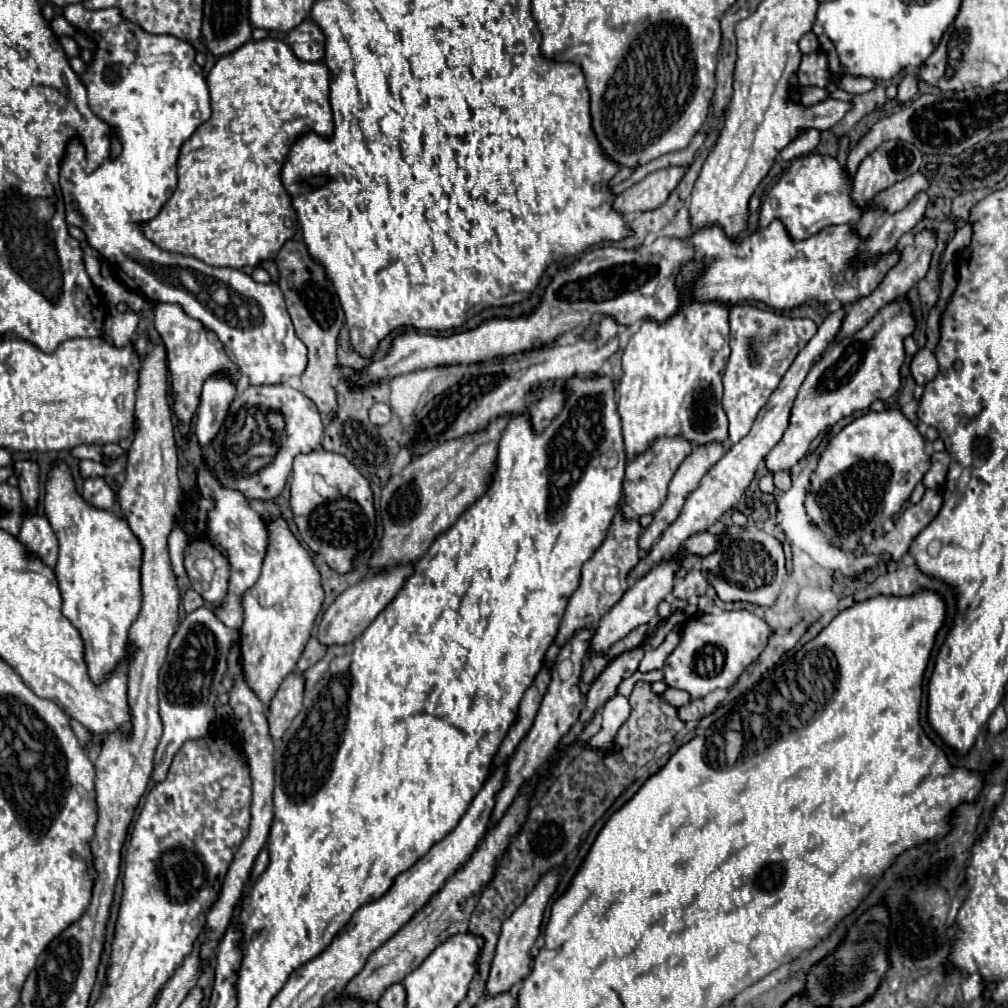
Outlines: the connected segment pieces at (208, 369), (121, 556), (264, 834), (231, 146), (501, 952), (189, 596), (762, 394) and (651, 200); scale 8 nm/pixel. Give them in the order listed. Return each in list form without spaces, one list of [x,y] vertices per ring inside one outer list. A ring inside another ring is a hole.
[[[157,303],[155,305],[155,329],[159,331],[159,335],[167,347],[169,371],[173,375],[173,391],[175,391],[175,413],[179,417],[181,435],[187,435],[191,415],[197,411],[201,383],[205,381],[205,375],[213,375],[213,371],[217,371],[217,367],[229,367],[229,371],[233,371],[233,379],[239,381],[239,371],[237,371],[235,363],[229,359],[229,355],[225,353],[223,343],[217,339],[217,335],[213,331],[209,331],[201,321],[189,317],[181,305]]]
[[[55,461],[47,473],[45,513],[47,513],[47,519],[59,539],[59,559],[55,565],[55,575],[57,575],[59,589],[63,595],[63,615],[81,633],[81,637],[85,641],[85,661],[89,667],[89,675],[95,683],[99,683],[119,663],[119,659],[125,657],[127,631],[141,611],[141,601],[143,601],[141,555],[143,555],[143,549],[125,519],[121,519],[113,511],[99,509],[99,507],[87,503],[79,495],[77,487],[75,487],[73,473],[63,461]]]
[[[237,645],[229,651],[227,663],[229,663],[229,673],[235,679],[235,685],[231,689],[229,705],[235,711],[237,731],[241,735],[243,751],[249,757],[249,769],[251,769],[251,779],[253,779],[251,829],[249,829],[249,835],[241,843],[241,847],[239,847],[239,851],[237,851],[237,855],[235,855],[235,859],[233,859],[233,863],[229,867],[229,873],[225,877],[225,883],[223,883],[223,889],[221,889],[221,895],[219,895],[217,903],[211,907],[211,911],[207,915],[207,923],[209,923],[209,927],[213,927],[213,935],[209,935],[209,943],[205,943],[205,947],[201,947],[201,957],[203,959],[209,959],[209,955],[213,955],[221,935],[229,927],[229,923],[233,919],[233,913],[235,913],[235,907],[237,907],[239,899],[243,897],[243,889],[245,889],[245,885],[249,881],[253,861],[259,855],[259,851],[263,849],[263,845],[265,845],[265,841],[269,837],[271,821],[273,821],[273,751],[275,751],[275,747],[273,747],[273,741],[269,739],[269,727],[267,727],[267,719],[265,719],[265,705],[257,699],[257,695],[249,689],[249,685],[241,677],[241,651],[239,651]]]
[[[261,39],[249,41],[221,57],[209,71],[207,85],[211,117],[181,145],[177,189],[155,219],[141,223],[141,231],[161,249],[195,257],[213,267],[253,267],[261,261],[275,259],[285,239],[291,239],[297,231],[297,215],[281,183],[281,167],[299,135],[315,131],[331,137],[333,133],[329,69],[323,63],[299,61],[289,45],[279,39]]]
[[[557,869],[549,871],[549,875],[545,875],[545,879],[541,879],[541,883],[537,883],[535,891],[525,899],[525,903],[503,923],[499,943],[497,943],[497,953],[491,961],[491,971],[489,971],[489,977],[487,977],[487,983],[485,983],[487,995],[495,997],[499,993],[511,991],[517,983],[521,983],[529,975],[529,971],[531,971],[529,949],[535,945],[535,941],[539,937],[539,927],[541,927],[541,921],[543,921],[543,911],[545,911],[547,899],[551,897],[551,893],[557,887],[557,873],[559,873]]]
[[[187,589],[185,597],[183,597],[183,607],[185,607],[185,611],[189,613],[189,611],[195,611],[197,607],[203,607],[203,605],[205,605],[205,603],[203,603],[201,595],[199,595],[195,589]]]
[[[733,305],[729,309],[729,327],[731,357],[723,375],[723,407],[729,417],[729,439],[731,443],[737,443],[749,433],[757,411],[765,405],[765,399],[769,399],[773,387],[777,387],[781,375],[785,375],[797,353],[817,333],[817,323],[811,319],[791,319],[775,315],[773,311],[763,311],[753,305]]]
[[[681,167],[671,169],[659,169],[651,175],[647,175],[643,181],[633,185],[631,189],[625,189],[615,201],[613,209],[621,215],[637,213],[637,211],[653,211],[665,203],[673,187],[677,187],[677,179],[681,179]]]

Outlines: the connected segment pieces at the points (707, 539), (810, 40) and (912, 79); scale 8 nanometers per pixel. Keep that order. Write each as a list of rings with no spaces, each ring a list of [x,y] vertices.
[[[709,533],[709,535],[693,535],[693,539],[687,539],[685,547],[689,547],[689,551],[685,553],[697,553],[697,555],[709,555],[709,551],[715,551],[719,543],[719,535],[717,533]]]
[[[807,33],[799,41],[799,47],[801,47],[801,53],[815,53],[815,51],[819,51],[819,41],[817,41],[815,33]]]
[[[905,73],[903,81],[899,83],[899,93],[897,93],[897,101],[905,103],[909,99],[913,99],[917,95],[917,85],[919,85],[919,77],[913,73]]]

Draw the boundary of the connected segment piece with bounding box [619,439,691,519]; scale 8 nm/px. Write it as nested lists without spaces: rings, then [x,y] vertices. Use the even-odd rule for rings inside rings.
[[[657,439],[641,459],[633,459],[633,463],[625,469],[623,479],[623,503],[621,503],[621,515],[623,519],[639,519],[643,515],[653,515],[667,497],[667,485],[671,477],[675,475],[677,467],[683,463],[683,459],[691,453],[689,443],[685,439]]]

